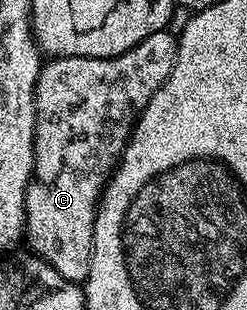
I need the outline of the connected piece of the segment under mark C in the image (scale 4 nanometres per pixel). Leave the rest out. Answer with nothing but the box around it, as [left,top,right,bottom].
[25,29,179,283]

